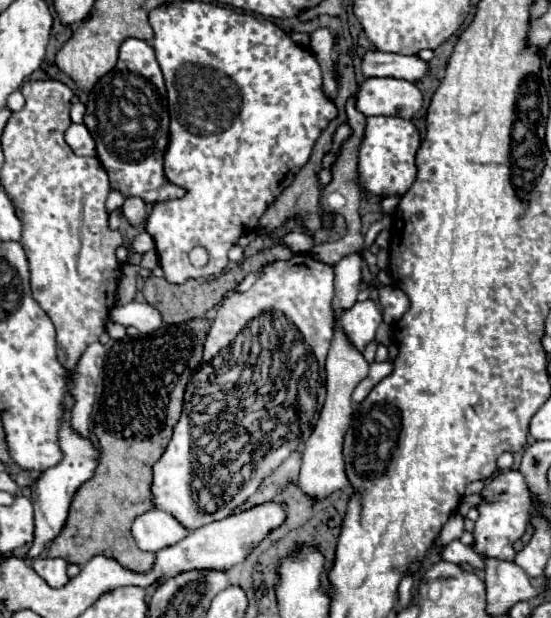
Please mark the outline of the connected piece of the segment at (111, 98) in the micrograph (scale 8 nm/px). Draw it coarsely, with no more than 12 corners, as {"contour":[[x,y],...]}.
{"contour":[[125,39],[85,125],[111,187],[181,197],[163,177],[169,109],[147,41]]}

